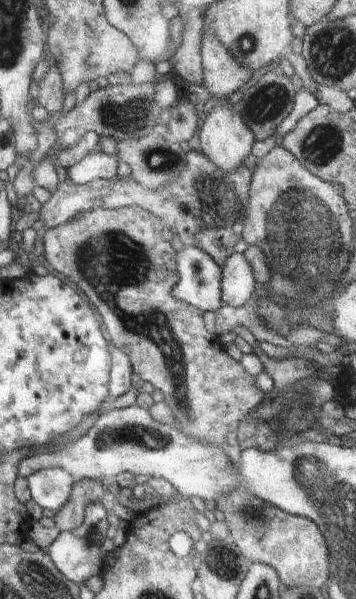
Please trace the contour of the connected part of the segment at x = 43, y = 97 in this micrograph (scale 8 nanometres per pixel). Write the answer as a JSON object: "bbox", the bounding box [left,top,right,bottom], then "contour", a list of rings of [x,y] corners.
{"bbox":[36,66,67,113],"contour":[[[55,66],[43,79],[36,93],[37,104],[44,106],[49,113],[63,112],[67,101],[67,90],[62,70]]]}

